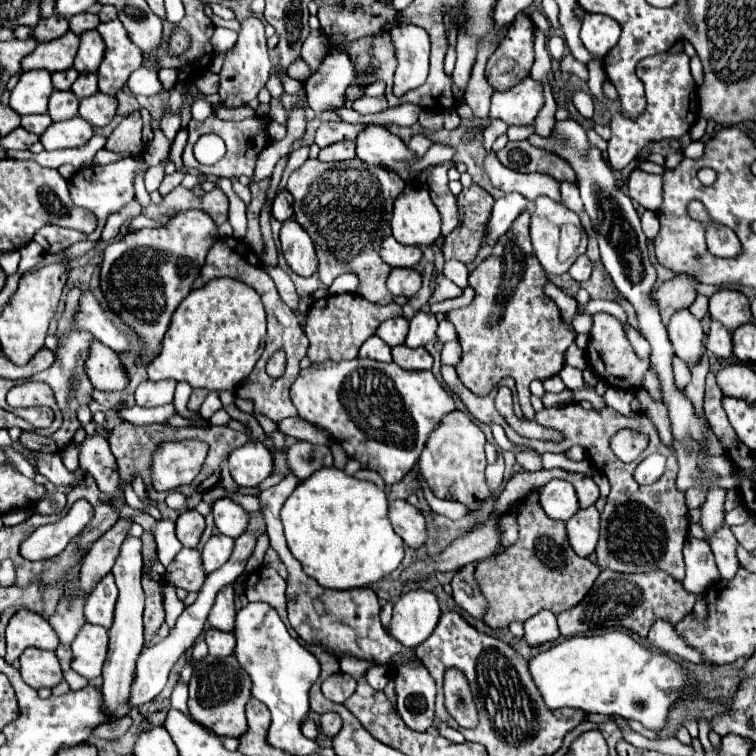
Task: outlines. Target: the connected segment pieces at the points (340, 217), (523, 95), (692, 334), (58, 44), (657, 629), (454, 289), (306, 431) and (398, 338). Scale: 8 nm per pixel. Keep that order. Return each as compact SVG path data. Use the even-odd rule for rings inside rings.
M357 157L341 163L309 159L289 175L287 189L295 197L295 219L315 243L319 257L317 273L327 287L337 275L355 271L359 275L357 295L379 305L391 303L393 297L385 287L391 267L379 257L379 247L385 235L391 235L393 201L403 187L405 181L395 171L367 165Z
M527 77L509 91L495 91L489 115L503 119L507 125L531 125L541 107L543 87Z
M689 309L675 311L675 315L667 325L667 331L673 343L675 355L683 359L687 365L697 363L701 357L701 343L705 337L701 321Z
M67 31L63 37L47 43L37 43L35 51L29 53L21 65L23 71L33 71L33 69L45 69L45 71L65 71L73 67L73 59L79 47L79 37L71 31Z
M655 621L653 627L649 629L649 635L647 635L647 641L651 643L651 647L655 647L657 651L661 653L675 653L691 663L701 663L701 653L697 653L695 649L687 647L685 641L675 633L675 627L667 621Z
M437 275L431 303L433 303L433 301L443 301L443 299L449 299L449 297L461 297L461 293L463 293L461 287L457 287L457 285L455 285L453 281L449 281L445 275Z
M299 417L283 419L277 425L279 425L281 433L291 435L295 439L303 439L303 441L309 441L309 443L319 443L319 445L329 445L331 443L331 439L325 431L321 431L319 427L311 427L311 423L303 421Z
M395 317L395 319L387 319L377 327L377 335L389 345L401 345L405 343L407 337L407 329L409 329L409 321L405 317Z

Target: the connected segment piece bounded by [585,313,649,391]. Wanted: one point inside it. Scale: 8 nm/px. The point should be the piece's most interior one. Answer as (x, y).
(609, 353)

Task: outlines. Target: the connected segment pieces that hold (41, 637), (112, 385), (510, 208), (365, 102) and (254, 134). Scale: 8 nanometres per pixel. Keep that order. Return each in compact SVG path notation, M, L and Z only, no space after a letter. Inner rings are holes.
M17 607L15 615L7 625L5 637L7 637L7 655L5 655L7 663L19 659L19 655L27 647L55 651L59 645L59 639L49 621L43 619L39 613L27 611L27 607Z
M97 339L89 347L85 371L93 387L99 391L121 391L129 383L125 367L119 361L119 355L111 351L107 345L99 343Z
M507 193L501 199L495 201L493 205L493 213L487 225L487 239L485 239L485 249L491 245L491 241L499 239L503 233L507 233L507 229L511 227L513 219L517 219L519 213L527 211L529 201L523 199L523 195L515 195L515 193Z
M359 97L353 103L353 109L359 111L361 115L379 113L379 111L385 111L387 109L387 99L385 97Z
M209 115L205 121L195 121L195 119L191 119L187 131L189 131L189 139L187 139L187 145L185 145L185 151L183 151L183 163L185 163L187 167L193 167L193 169L209 175L209 177L211 177L211 175L215 175L215 177L241 177L241 175L253 177L253 173L255 173L255 163L257 163L257 159L259 159L259 153L271 143L269 133L267 133L267 119L265 119L265 117L259 117L259 115L257 115L257 117L243 119L243 121L237 121L237 123L235 123L235 121L221 121L219 117ZM207 133L219 135L219 137L225 141L225 145L227 145L225 157L223 157L219 163L215 163L215 165L201 165L201 163L193 157L193 145L197 143L197 139L199 139L201 135L207 135Z

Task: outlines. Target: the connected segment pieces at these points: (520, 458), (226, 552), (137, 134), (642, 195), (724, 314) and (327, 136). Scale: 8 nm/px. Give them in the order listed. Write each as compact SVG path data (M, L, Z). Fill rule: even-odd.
M517 453L517 463L527 471L539 471L541 459L535 453Z
M221 533L211 535L211 539L203 547L203 565L205 565L205 571L211 573L211 571L219 569L229 559L231 551L233 551L233 539L231 537L221 535Z
M133 111L129 113L119 125L117 129L107 137L107 143L105 143L105 149L113 151L113 153L119 153L123 157L139 157L141 155L141 127L143 127L143 121L141 121L141 115L139 111Z
M635 169L629 175L629 197L645 209L657 211L663 203L663 175L647 175Z
M721 289L709 299L709 315L721 321L729 331L735 331L739 325L751 321L749 299L741 291Z
M325 121L317 129L315 143L319 147L327 147L327 145L333 145L333 143L339 143L339 141L347 141L347 139L353 141L363 127L365 125L351 125L351 123L345 123L345 121Z

